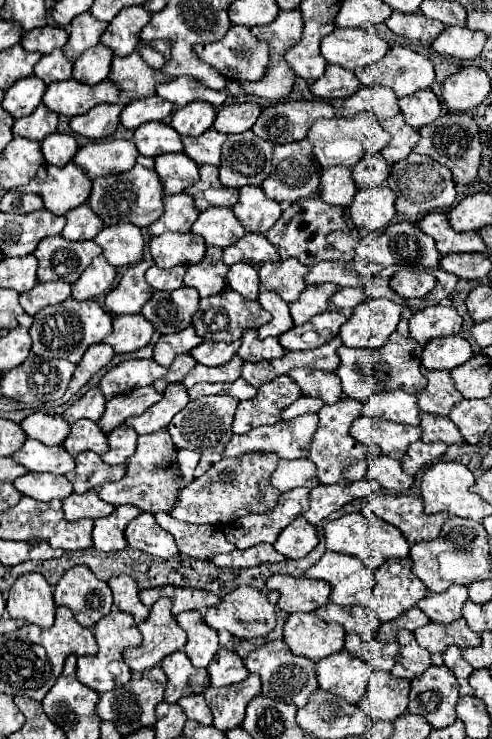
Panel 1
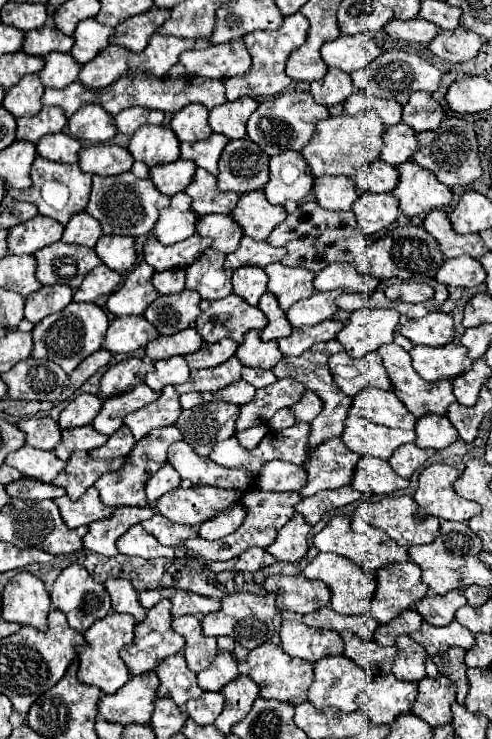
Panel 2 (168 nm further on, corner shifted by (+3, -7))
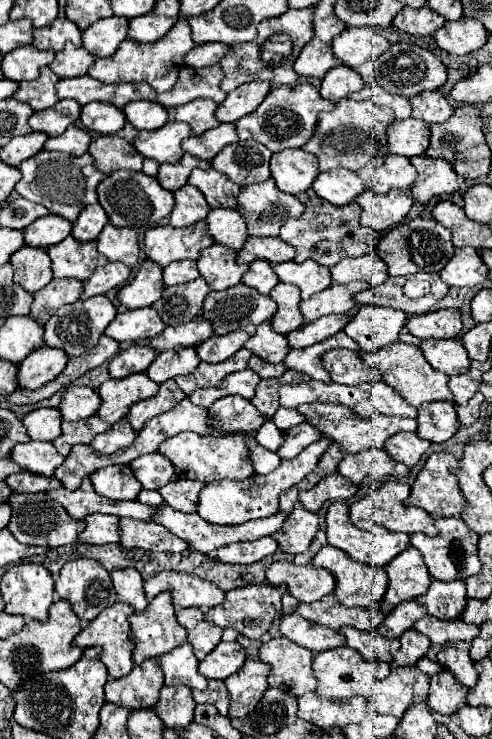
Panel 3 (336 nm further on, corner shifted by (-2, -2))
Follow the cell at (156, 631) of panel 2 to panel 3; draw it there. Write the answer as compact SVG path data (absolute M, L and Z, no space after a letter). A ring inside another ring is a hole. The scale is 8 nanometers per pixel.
M161 592L143 610L129 616L131 638L135 642L133 660L141 664L147 658L159 658L187 640L187 630L179 626L171 602L171 594Z

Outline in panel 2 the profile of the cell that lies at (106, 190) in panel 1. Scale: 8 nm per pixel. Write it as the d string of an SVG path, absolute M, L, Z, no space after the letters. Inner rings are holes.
M128 171L114 177L102 177L102 175L94 177L86 211L100 221L104 235L138 237L138 235L148 235L154 229L160 217L160 209L166 209L166 205L170 205L170 197L162 195L152 185L150 179L138 179L134 177L134 173Z

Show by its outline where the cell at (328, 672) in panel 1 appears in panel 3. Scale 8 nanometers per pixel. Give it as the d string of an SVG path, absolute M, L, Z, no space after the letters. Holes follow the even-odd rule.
M347 646L319 652L313 658L313 674L317 676L317 682L319 682L317 694L327 700L349 700L353 696L365 696L367 700L373 701L373 682L387 676L387 672L389 672L389 664L363 660L363 656L359 656L359 652L355 652L353 648L347 648Z

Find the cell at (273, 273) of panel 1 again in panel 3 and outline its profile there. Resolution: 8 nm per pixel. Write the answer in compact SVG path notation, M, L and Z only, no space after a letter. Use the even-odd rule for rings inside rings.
M307 260L303 264L281 262L281 264L275 264L273 270L281 282L295 284L301 290L301 300L307 300L311 294L317 294L331 284L329 268L313 260Z

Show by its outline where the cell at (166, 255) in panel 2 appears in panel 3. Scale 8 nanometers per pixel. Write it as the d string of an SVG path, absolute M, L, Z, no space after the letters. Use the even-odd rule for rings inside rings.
M197 222L191 228L173 228L173 226L157 226L145 232L145 254L149 260L157 262L159 266L169 266L175 260L191 258L195 260L199 252L213 244L211 236L207 234L207 224Z

